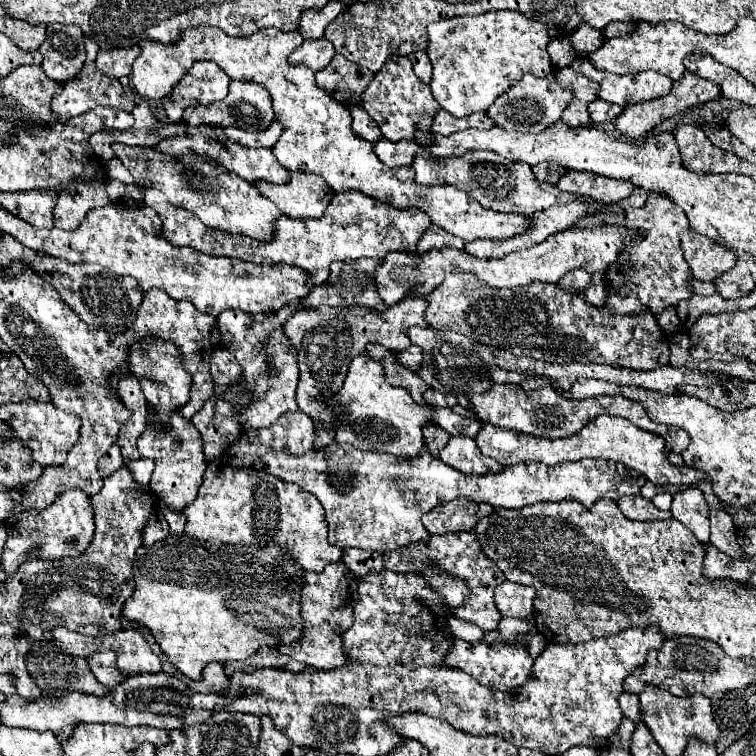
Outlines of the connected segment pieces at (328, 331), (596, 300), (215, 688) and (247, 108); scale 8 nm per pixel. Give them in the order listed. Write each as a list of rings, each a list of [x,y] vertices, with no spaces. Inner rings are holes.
[[[408,295],[406,299],[394,305],[386,305],[382,311],[372,307],[316,307],[316,309],[304,307],[296,311],[282,325],[282,329],[284,329],[284,335],[290,339],[290,345],[296,349],[296,361],[300,369],[298,389],[296,389],[298,407],[306,415],[310,415],[314,423],[330,421],[332,419],[330,409],[322,407],[314,399],[318,395],[326,397],[338,391],[338,387],[342,385],[342,379],[346,377],[348,361],[352,361],[356,355],[362,355],[366,343],[382,343],[384,347],[390,347],[390,351],[406,349],[410,345],[408,329],[414,325],[428,327],[424,319],[426,307],[428,307],[426,297]]]
[[[598,271],[598,273],[592,273],[592,283],[588,285],[588,289],[584,289],[584,295],[582,295],[590,305],[598,305],[602,307],[608,299],[608,285],[606,285],[606,279],[604,279],[604,271]]]
[[[208,663],[202,671],[202,679],[194,681],[196,693],[218,693],[226,687],[226,673],[220,663]]]
[[[232,81],[226,99],[214,101],[210,105],[194,105],[194,107],[186,109],[184,111],[184,121],[188,121],[188,125],[200,125],[200,123],[218,125],[218,127],[234,125],[234,127],[244,129],[244,131],[246,131],[246,127],[266,129],[274,121],[274,111],[272,111],[270,95],[262,85],[246,83],[246,81]]]

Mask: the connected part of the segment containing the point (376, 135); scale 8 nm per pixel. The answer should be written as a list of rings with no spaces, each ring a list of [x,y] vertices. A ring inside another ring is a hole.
[[[354,107],[350,113],[352,113],[352,119],[354,119],[352,121],[352,129],[360,137],[364,137],[366,141],[372,141],[372,143],[376,143],[378,139],[382,139],[382,133],[380,133],[376,121],[362,107]]]

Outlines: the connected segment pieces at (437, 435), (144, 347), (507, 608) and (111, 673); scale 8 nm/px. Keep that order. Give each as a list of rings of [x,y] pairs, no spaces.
[[[426,423],[424,429],[422,429],[422,433],[424,433],[426,447],[434,455],[438,455],[438,451],[446,445],[446,439],[450,439],[450,433],[446,429],[442,429],[440,425],[436,425],[436,423]]]
[[[154,335],[150,337],[144,337],[136,343],[132,343],[128,347],[128,365],[130,365],[130,371],[138,377],[140,385],[142,385],[142,391],[148,399],[148,403],[158,411],[158,425],[160,427],[166,427],[166,419],[172,411],[176,411],[178,407],[186,405],[188,399],[190,399],[190,383],[192,383],[192,375],[184,369],[184,363],[182,363],[182,355],[178,351],[178,347],[174,347],[174,343],[168,343],[164,339],[158,339]]]
[[[504,581],[494,589],[494,601],[502,617],[524,619],[532,615],[532,601],[536,599],[536,589],[512,581]]]
[[[102,651],[102,653],[94,653],[94,655],[86,657],[92,675],[94,675],[108,691],[112,691],[114,687],[118,687],[120,683],[124,683],[126,677],[128,677],[126,671],[120,671],[120,669],[116,667],[116,659],[118,659],[118,655],[116,655],[114,651]]]

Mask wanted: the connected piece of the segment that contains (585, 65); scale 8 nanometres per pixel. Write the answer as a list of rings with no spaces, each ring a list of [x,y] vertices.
[[[576,57],[570,63],[570,67],[600,85],[598,89],[600,99],[616,103],[620,107],[638,101],[648,101],[654,97],[664,97],[672,87],[672,79],[660,73],[642,71],[632,75],[616,75],[616,73],[596,69],[588,57]]]

